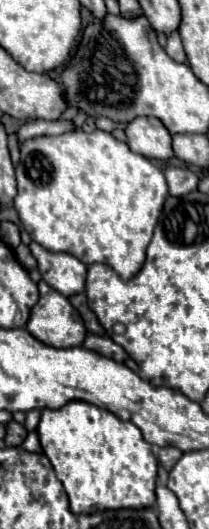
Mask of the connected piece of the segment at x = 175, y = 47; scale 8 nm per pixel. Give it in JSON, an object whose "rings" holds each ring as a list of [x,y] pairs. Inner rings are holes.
{"rings":[[[174,30],[170,36],[168,36],[168,44],[166,44],[166,52],[172,60],[176,62],[186,62],[186,52],[182,48],[182,42],[180,42],[180,34],[178,30]]]}

